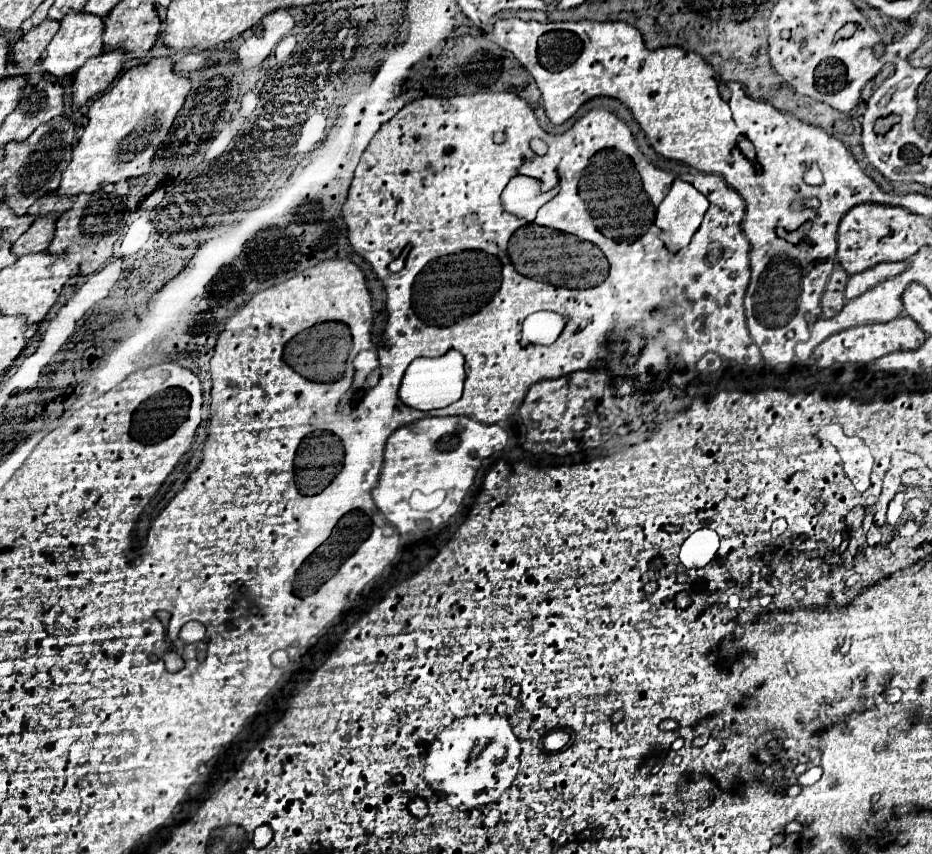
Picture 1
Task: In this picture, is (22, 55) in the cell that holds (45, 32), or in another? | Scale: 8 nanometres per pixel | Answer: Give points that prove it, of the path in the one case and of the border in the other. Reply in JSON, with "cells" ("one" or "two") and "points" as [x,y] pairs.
{"cells":"one","points":[[33,43]]}

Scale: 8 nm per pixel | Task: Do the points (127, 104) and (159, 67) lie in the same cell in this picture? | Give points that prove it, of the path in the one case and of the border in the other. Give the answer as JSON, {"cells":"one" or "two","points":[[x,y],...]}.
{"cells":"one","points":[[128,99]]}

